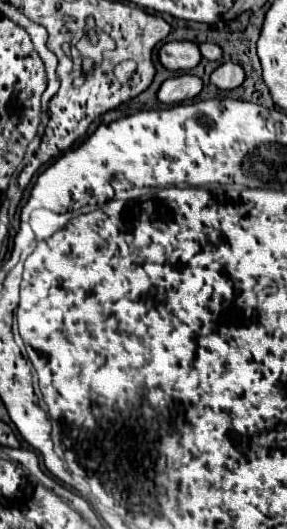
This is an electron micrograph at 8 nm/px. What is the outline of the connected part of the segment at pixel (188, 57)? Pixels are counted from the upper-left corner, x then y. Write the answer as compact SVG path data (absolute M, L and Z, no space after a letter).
M166 42L158 50L158 62L176 72L176 70L192 70L202 60L198 44L194 42Z

